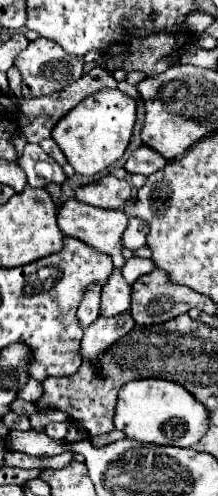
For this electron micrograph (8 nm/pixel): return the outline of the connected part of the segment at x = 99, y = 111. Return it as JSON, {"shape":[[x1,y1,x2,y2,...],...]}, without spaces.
{"shape":[[104,88,104,92,94,92,92,96,84,98,76,108,72,108,54,126,52,138,62,148,64,156,78,174,94,176,122,158,122,154,130,144,134,122,136,122,136,100,120,92,118,88,114,90]]}

